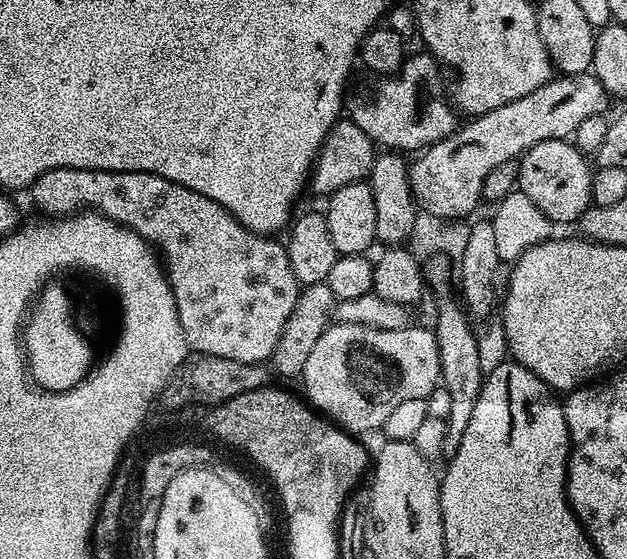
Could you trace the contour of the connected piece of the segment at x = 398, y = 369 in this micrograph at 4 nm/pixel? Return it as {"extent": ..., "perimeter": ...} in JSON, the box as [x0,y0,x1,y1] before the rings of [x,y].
{"extent":[300,323,441,435],"perimeter":[[[333,323],[326,328],[319,343],[311,347],[311,355],[307,355],[300,380],[305,381],[304,396],[308,404],[342,429],[354,435],[362,435],[368,429],[380,430],[399,403],[406,399],[426,398],[433,389],[438,388],[441,368],[437,336],[429,327],[379,331],[373,327],[359,327],[355,323]]]}

